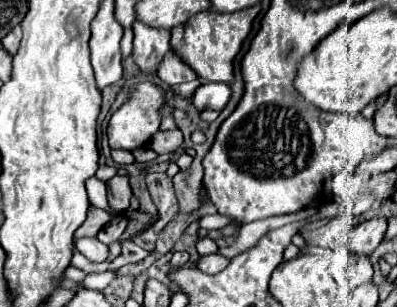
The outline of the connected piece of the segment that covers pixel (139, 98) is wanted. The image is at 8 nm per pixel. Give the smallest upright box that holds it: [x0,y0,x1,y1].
[109,81,165,151]

